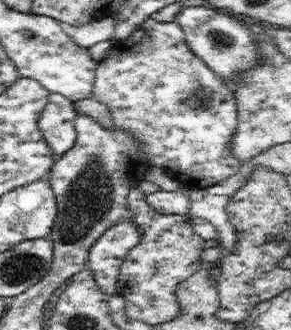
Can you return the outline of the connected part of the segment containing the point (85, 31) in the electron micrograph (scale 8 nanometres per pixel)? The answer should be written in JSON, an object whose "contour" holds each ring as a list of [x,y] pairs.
{"contour":[[[108,16],[99,21],[94,20],[82,27],[75,27],[61,21],[58,21],[58,25],[77,45],[89,49],[92,45],[113,38],[114,26],[116,26],[114,22],[116,22],[114,16]]]}

